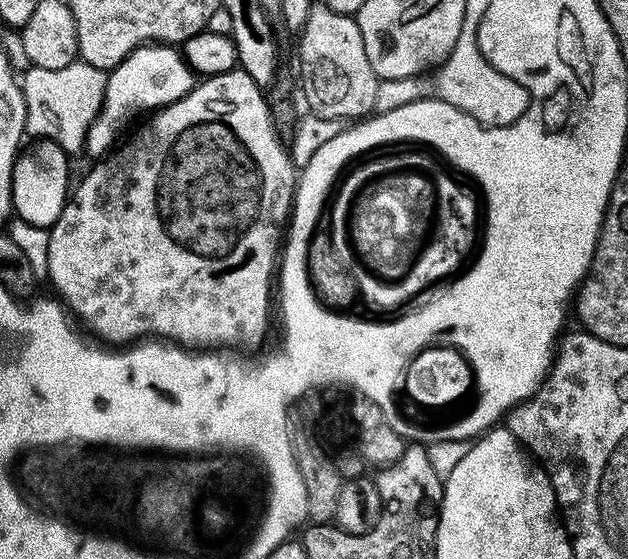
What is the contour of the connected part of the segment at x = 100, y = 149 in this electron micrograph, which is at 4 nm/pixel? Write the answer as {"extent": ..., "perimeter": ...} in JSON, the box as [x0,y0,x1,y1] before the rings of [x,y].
{"extent":[83,42,194,158],"perimeter":[[[152,42],[145,47],[136,48],[120,65],[108,72],[104,104],[94,122],[88,127],[83,151],[89,152],[92,158],[107,156],[121,139],[120,131],[135,116],[143,117],[155,112],[157,108],[165,108],[168,104],[178,102],[192,87],[194,73],[188,67],[188,61],[175,47]]]}

